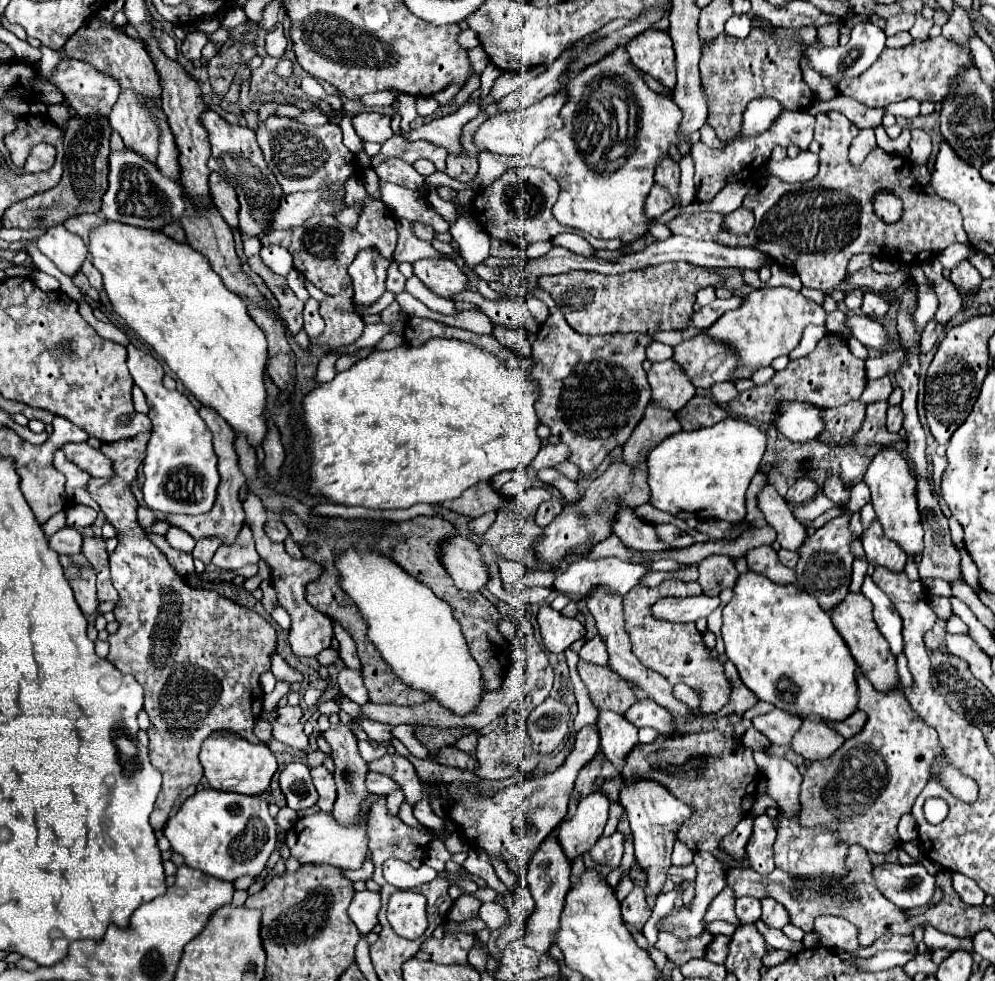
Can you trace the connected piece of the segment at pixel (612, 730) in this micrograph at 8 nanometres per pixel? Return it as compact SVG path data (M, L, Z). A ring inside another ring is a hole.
M601 711L597 723L601 733L601 753L621 773L621 765L625 765L625 757L629 755L629 749L635 749L639 745L637 739L639 729L631 725L623 715L613 711Z

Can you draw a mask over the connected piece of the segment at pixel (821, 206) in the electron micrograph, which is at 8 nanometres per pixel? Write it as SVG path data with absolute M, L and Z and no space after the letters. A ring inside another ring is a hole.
M837 111L819 113L817 125L815 125L815 141L819 141L819 145L821 145L819 173L809 183L799 183L799 185L791 185L791 183L783 183L783 181L763 183L763 179L759 183L755 183L743 201L743 207L749 207L755 213L755 227L747 235L731 235L731 233L723 231L721 229L723 215L711 213L711 211L705 211L705 213L681 212L667 223L669 231L673 235L717 241L717 243L723 243L729 247L755 247L755 249L767 253L769 257L773 257L779 265L793 269L801 277L803 287L819 289L819 291L835 289L841 285L841 279L845 279L845 273L847 273L847 261L855 253L867 253L867 255L897 261L897 263L903 261L907 265L921 265L923 261L939 255L951 243L971 245L971 241L963 229L963 221L961 221L961 213L959 213L957 205L953 205L951 201L945 201L937 195L927 195L923 191L923 187L917 183L917 179L911 175L911 163L905 157L887 153L877 147L867 155L863 165L853 167L847 159L847 151L849 151L851 139L855 135L857 135L857 125L853 125L845 115L841 115ZM879 187L895 191L903 201L903 207L905 207L903 217L893 225L883 223L873 213L873 193Z

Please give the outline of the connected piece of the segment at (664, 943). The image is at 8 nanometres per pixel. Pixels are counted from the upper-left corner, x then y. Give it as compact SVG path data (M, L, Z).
M705 931L701 933L701 937L693 937L693 941L677 941L677 937L669 937L669 933L659 933L655 947L665 951L667 959L671 959L675 965L681 965L689 959L705 957L705 949L709 947L709 941L713 941L713 937L713 933Z

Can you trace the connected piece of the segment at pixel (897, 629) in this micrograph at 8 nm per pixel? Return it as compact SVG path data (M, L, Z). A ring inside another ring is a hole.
M865 577L863 581L863 595L873 603L873 615L875 623L881 631L881 635L887 639L893 655L899 655L903 651L903 637L901 637L901 617L889 597L873 583L871 577Z

